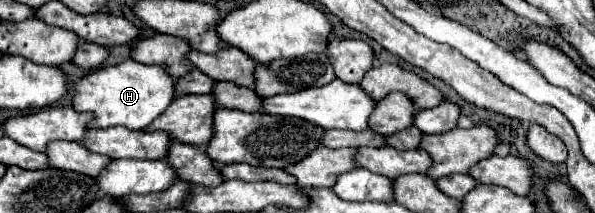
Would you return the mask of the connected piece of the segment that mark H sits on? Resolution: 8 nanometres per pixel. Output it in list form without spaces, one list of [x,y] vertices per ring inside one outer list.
[[[127,59],[117,65],[105,65],[73,85],[71,105],[75,111],[93,113],[95,119],[91,127],[115,127],[123,125],[127,129],[145,129],[155,117],[159,117],[165,107],[175,97],[175,79],[165,73],[161,65],[143,65]]]

